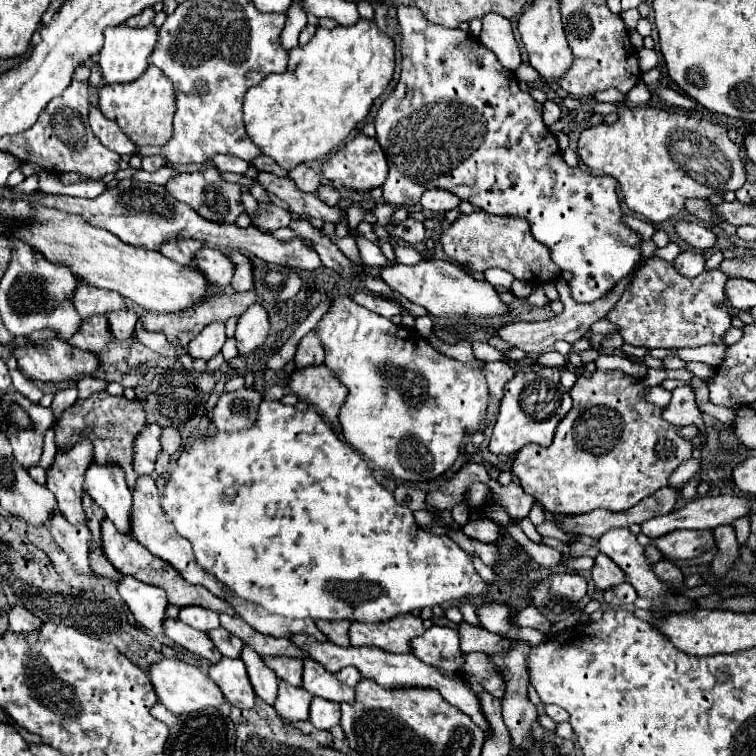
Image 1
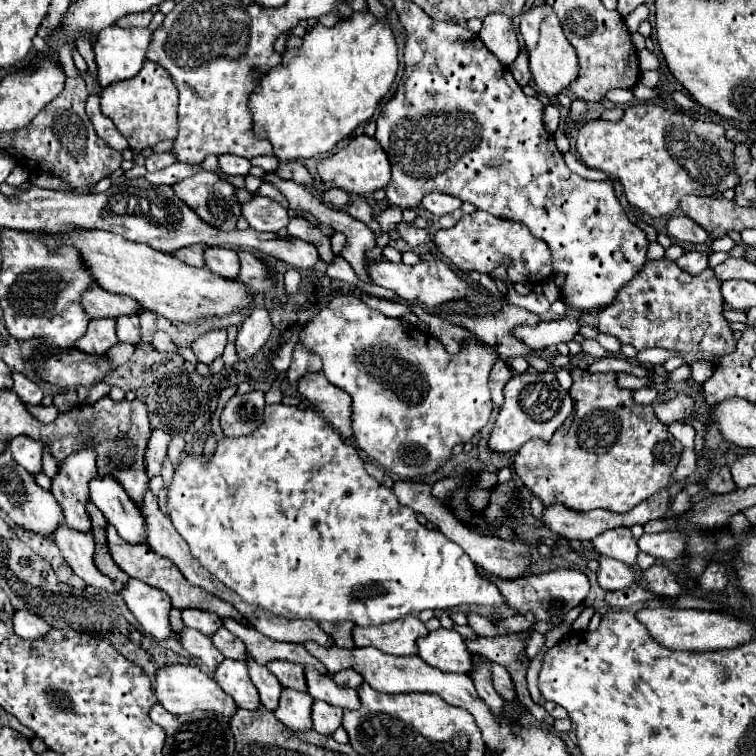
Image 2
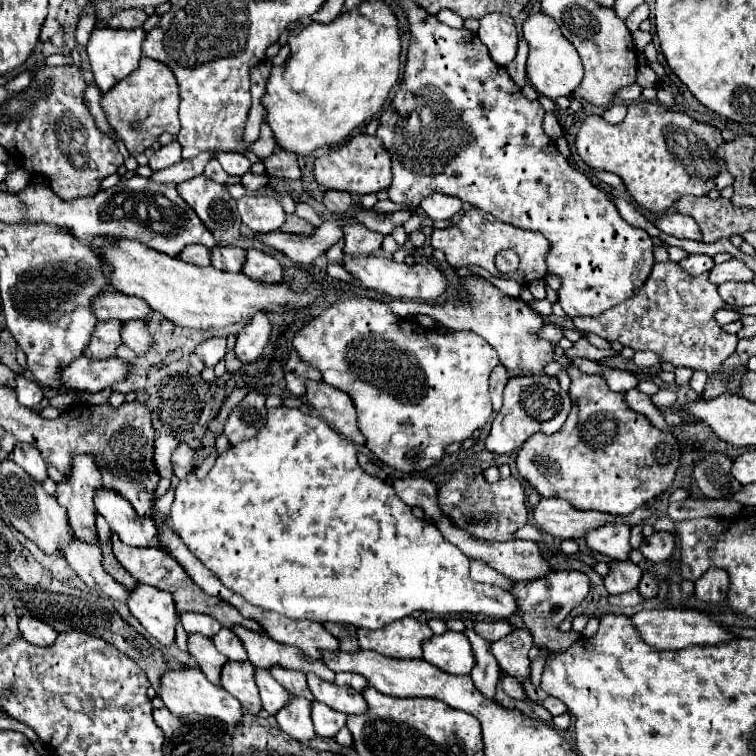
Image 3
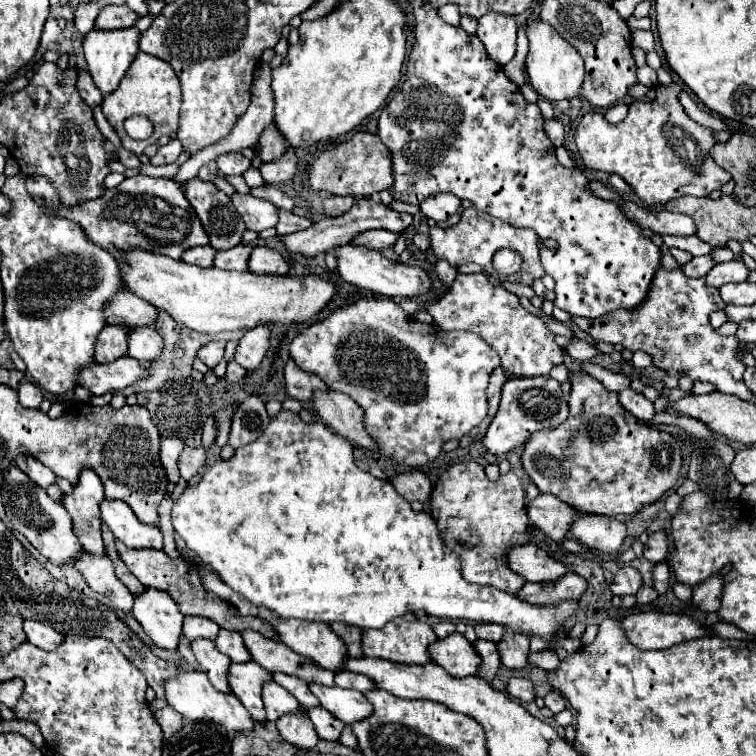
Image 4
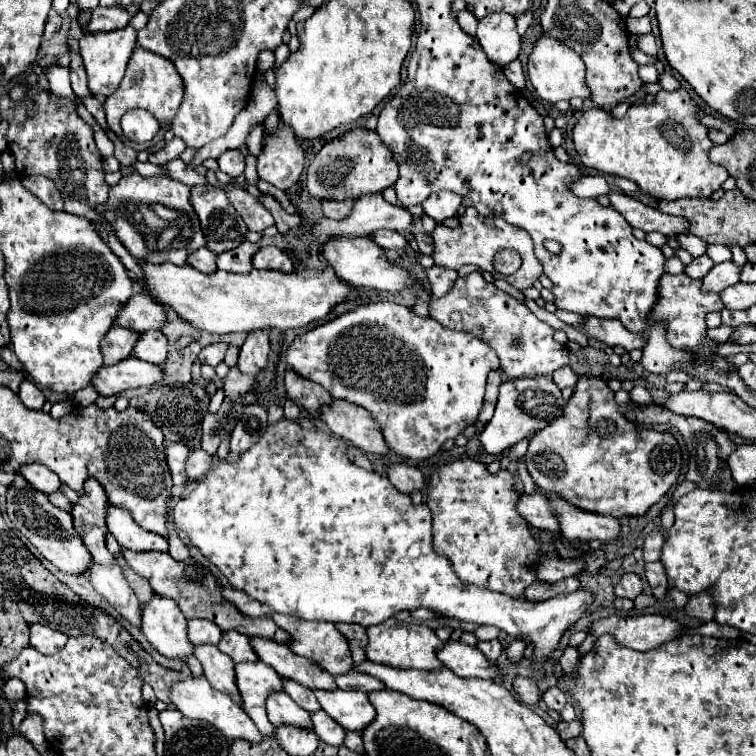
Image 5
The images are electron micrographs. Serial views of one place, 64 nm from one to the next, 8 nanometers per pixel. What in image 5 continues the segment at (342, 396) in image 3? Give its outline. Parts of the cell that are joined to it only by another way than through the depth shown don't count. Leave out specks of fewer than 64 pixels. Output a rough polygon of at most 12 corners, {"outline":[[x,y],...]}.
{"outline":[[332,400],[322,420],[366,454],[390,452],[362,406]]}

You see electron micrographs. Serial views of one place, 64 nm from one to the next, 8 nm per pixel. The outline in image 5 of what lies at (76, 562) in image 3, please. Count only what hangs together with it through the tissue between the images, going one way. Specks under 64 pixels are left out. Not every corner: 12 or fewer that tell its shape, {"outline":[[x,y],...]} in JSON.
{"outline":[[92,564],[94,590],[132,626],[142,606],[120,566]]}

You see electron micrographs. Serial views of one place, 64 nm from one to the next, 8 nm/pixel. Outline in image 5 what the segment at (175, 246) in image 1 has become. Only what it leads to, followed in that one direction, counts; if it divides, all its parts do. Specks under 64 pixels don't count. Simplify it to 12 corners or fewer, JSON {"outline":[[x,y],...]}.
{"outline":[[200,248],[190,256],[190,266],[204,274],[216,272],[216,254]]}

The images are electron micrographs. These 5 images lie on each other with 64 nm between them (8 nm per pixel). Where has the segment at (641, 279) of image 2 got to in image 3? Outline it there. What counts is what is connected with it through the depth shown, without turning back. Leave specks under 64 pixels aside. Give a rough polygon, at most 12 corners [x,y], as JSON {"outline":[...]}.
{"outline":[[656,262],[632,300],[580,332],[712,378],[738,336],[708,274]]}

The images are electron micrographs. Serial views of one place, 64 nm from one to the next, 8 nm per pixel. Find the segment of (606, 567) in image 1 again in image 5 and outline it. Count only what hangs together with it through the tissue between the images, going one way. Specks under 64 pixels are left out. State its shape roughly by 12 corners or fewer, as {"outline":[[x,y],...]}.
{"outline":[[624,574],[614,594],[634,600],[644,584],[638,574]]}

